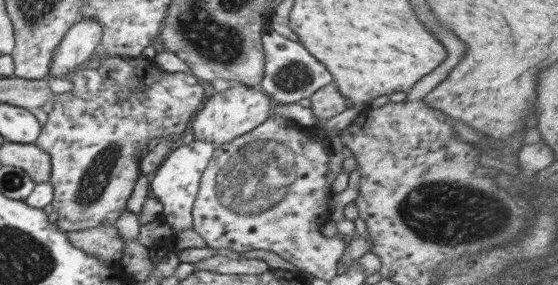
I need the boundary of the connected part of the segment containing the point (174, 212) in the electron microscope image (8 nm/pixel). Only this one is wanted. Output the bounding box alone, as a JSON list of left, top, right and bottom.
[149,139,215,235]

